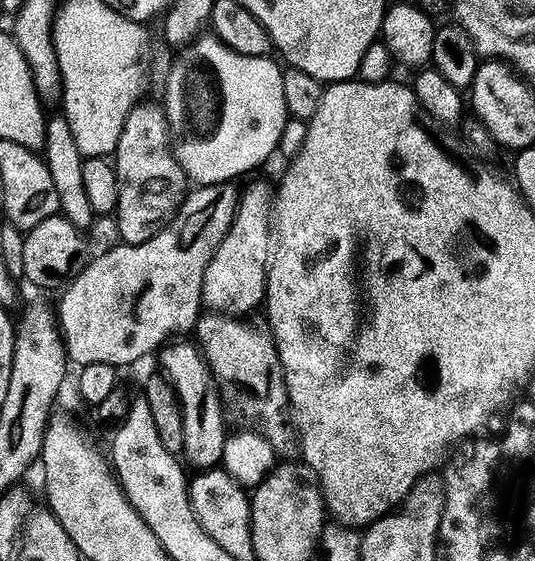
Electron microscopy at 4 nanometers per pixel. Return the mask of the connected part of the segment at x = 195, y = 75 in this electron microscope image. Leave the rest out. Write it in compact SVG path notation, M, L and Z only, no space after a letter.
M201 36L177 54L176 63L168 70L162 105L172 134L172 148L189 179L201 186L230 182L262 165L272 153L275 155L290 117L283 96L281 63L272 62L271 57L242 56L242 52L234 52L215 36Z

